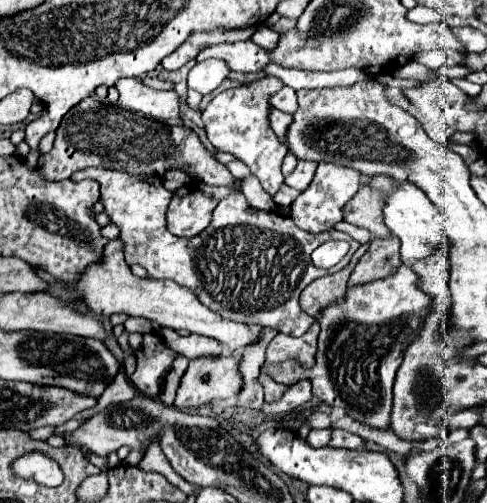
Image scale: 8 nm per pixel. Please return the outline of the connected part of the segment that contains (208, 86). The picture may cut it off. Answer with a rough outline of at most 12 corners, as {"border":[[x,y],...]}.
{"border":[[209,58],[189,72],[189,88],[209,94],[229,74],[223,60]]}

